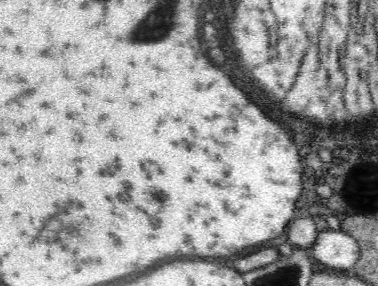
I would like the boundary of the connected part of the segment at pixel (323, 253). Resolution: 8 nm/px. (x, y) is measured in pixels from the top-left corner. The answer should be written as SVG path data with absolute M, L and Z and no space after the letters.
M342 230L320 232L316 244L307 249L318 268L347 270L360 258L360 245L352 235Z

